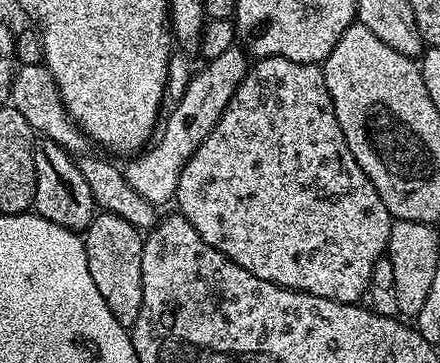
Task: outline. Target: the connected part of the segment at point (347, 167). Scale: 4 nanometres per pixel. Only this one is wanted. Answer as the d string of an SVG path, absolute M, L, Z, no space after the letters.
M282 56L258 59L250 67L239 90L235 90L227 110L223 110L223 118L219 118L215 130L211 130L211 134L201 143L199 150L195 150L187 166L183 166L175 204L181 207L178 208L180 216L187 218L187 222L191 222L195 230L199 230L199 238L203 238L207 246L215 246L215 250L231 258L231 262L243 266L243 270L255 274L255 278L263 278L272 284L293 288L296 292L309 292L312 296L331 298L344 304L356 304L362 299L360 296L365 291L370 291L375 262L386 255L393 224L387 206L383 206L383 198L379 198L375 186L363 174L359 162L355 162L355 154L351 154L347 138L343 138L343 130L339 130L339 118L335 118L324 71L318 65L291 62Z

